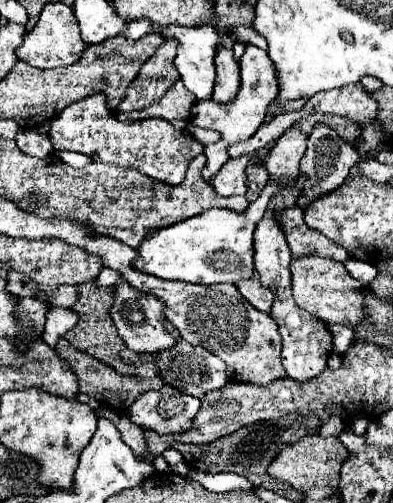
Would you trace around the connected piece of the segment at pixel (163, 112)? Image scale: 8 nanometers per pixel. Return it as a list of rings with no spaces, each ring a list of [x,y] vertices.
[[[178,80],[156,104],[150,104],[144,110],[130,112],[130,114],[116,114],[120,122],[128,120],[142,120],[142,118],[164,118],[168,120],[176,130],[184,130],[190,122],[190,106],[196,102],[196,98],[184,88],[182,80]]]

